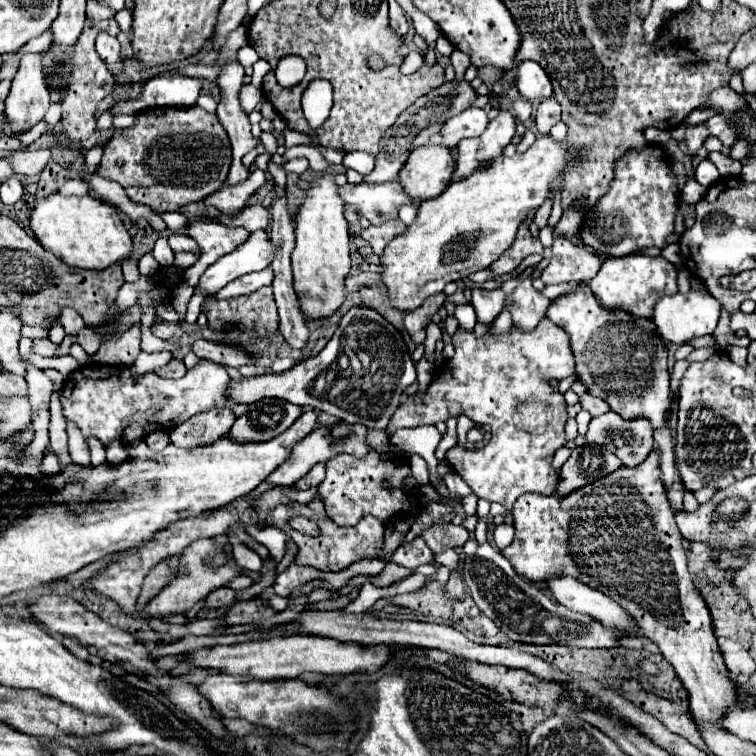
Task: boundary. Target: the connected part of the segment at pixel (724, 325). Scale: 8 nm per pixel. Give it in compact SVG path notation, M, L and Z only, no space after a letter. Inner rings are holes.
M722 308L722 314L720 314L720 322L718 322L718 328L716 328L716 332L714 332L716 344L718 344L720 348L727 345L748 347L751 343L750 338L748 338L748 336L732 336L732 332L730 332L728 324L730 324L730 314L728 314L728 312Z

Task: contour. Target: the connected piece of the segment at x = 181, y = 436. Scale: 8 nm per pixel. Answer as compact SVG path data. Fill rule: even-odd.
M226 406L212 412L202 412L200 416L192 416L186 420L186 424L180 424L170 432L172 444L180 448L194 448L198 444L210 444L210 440L216 440L218 436L224 436L230 432L236 416Z

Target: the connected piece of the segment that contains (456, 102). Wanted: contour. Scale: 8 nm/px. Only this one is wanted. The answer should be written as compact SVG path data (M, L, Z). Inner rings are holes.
M452 80L452 82L444 82L442 86L438 86L434 92L418 98L414 104L410 104L410 108L406 108L398 120L394 122L394 126L390 130L386 130L386 136L382 136L380 140L380 152L376 158L376 166L372 170L372 174L368 174L368 182L390 182L396 180L402 166L406 164L410 152L422 144L426 144L434 134L440 132L440 128L444 126L444 122L452 116L456 116L458 112L466 110L468 106L472 106L478 98L478 92L470 86L470 82L466 80Z

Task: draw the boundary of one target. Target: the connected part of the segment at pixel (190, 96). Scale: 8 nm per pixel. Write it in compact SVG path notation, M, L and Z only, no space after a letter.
M164 74L148 80L142 86L142 92L138 98L118 102L110 112L112 116L120 114L138 114L148 108L156 106L194 106L202 84L196 78L188 78L182 74Z

